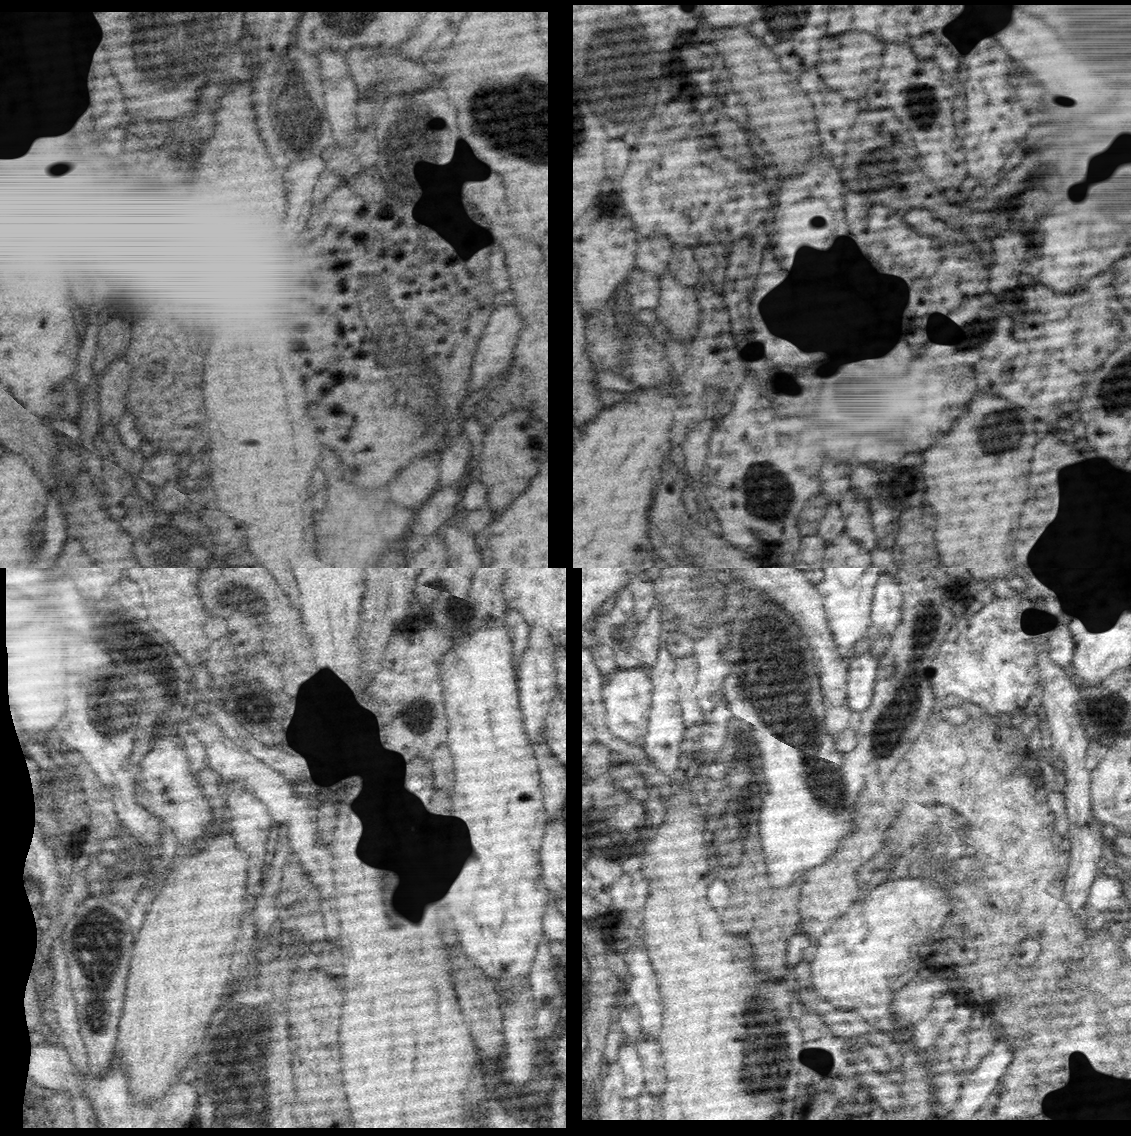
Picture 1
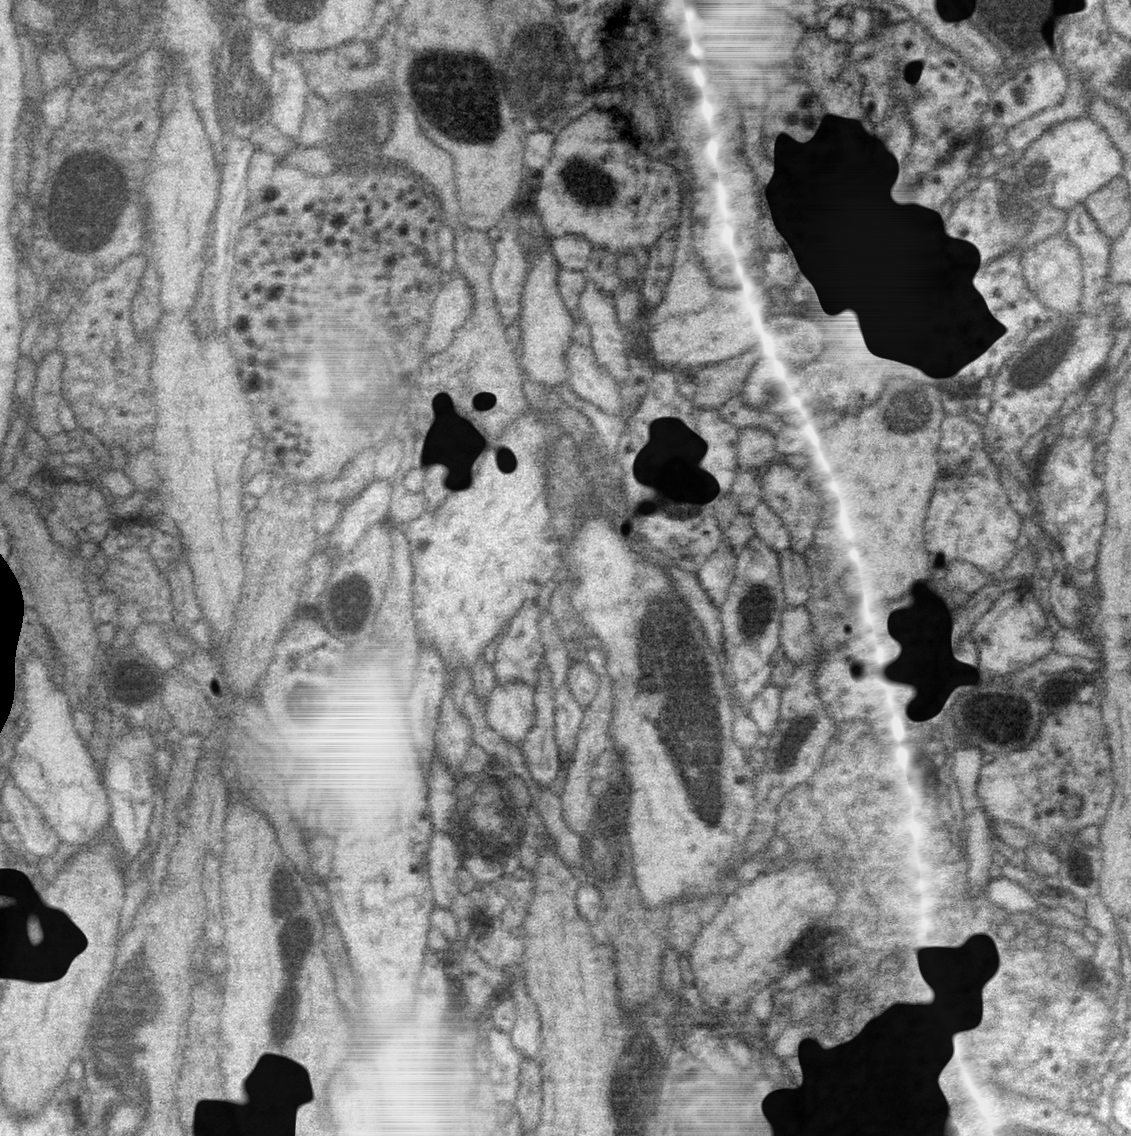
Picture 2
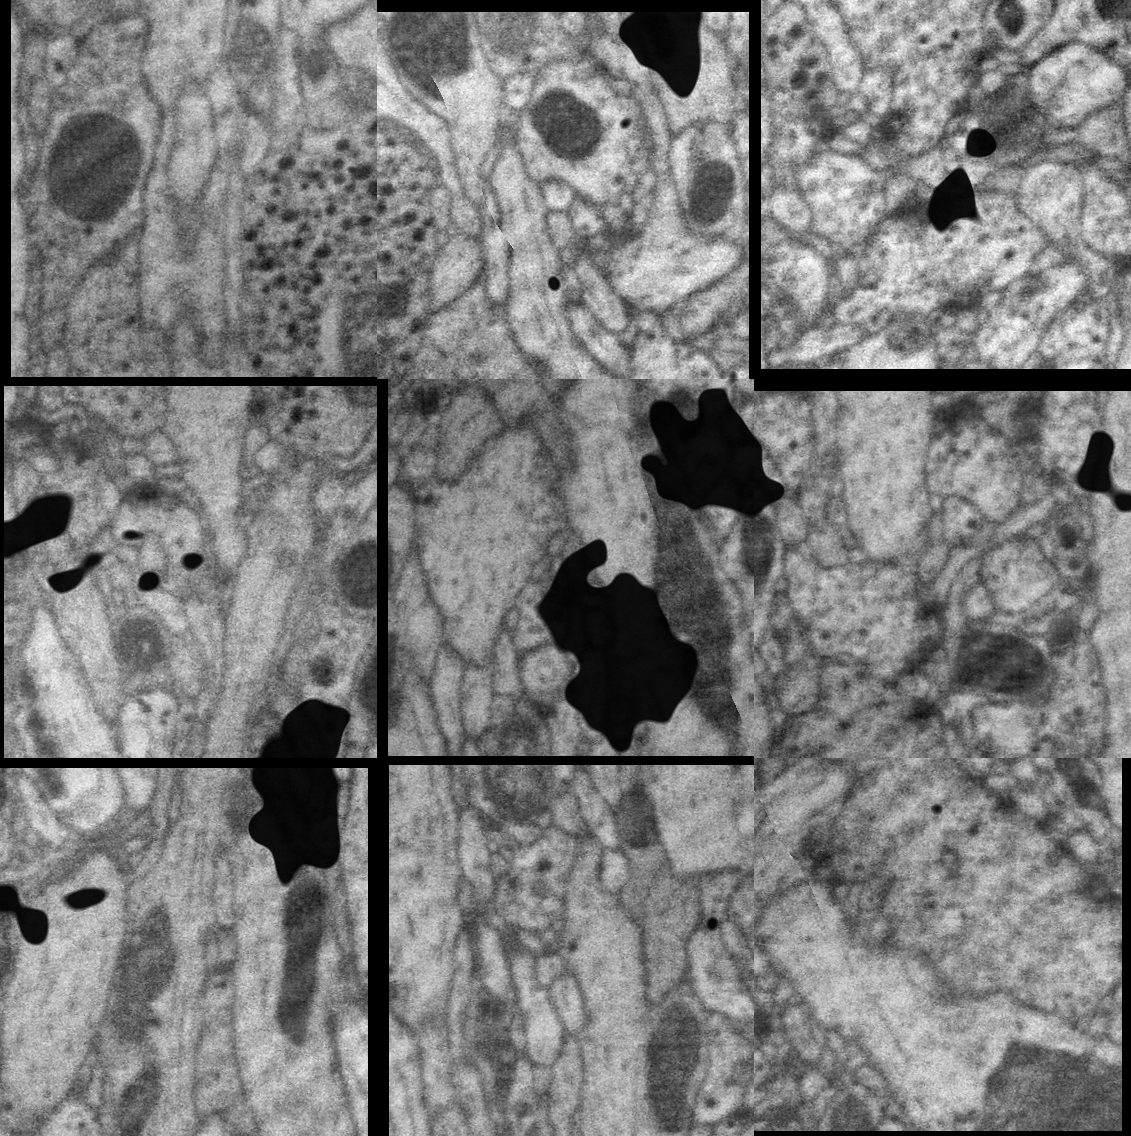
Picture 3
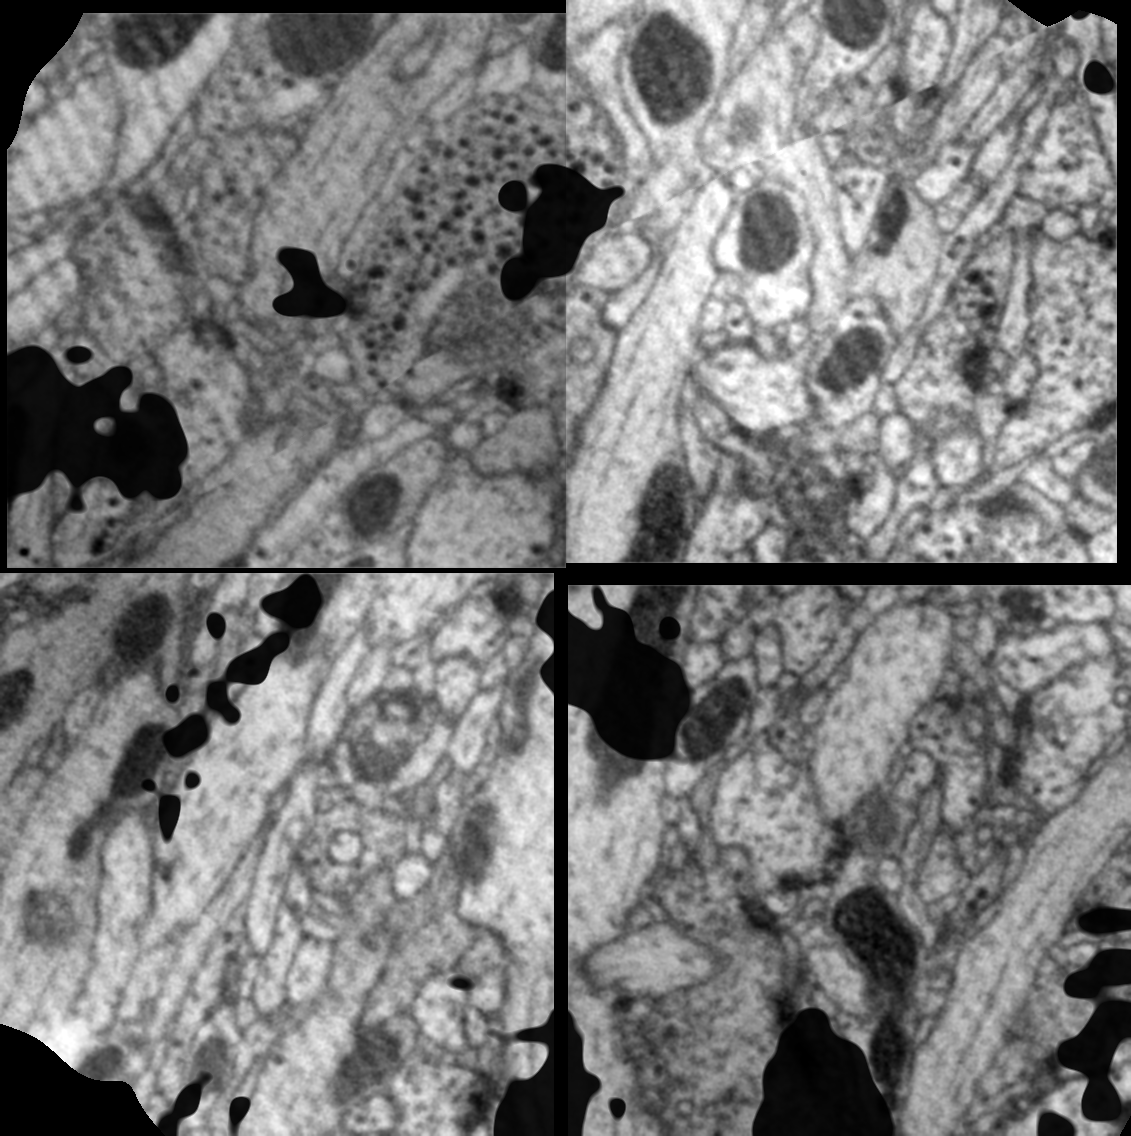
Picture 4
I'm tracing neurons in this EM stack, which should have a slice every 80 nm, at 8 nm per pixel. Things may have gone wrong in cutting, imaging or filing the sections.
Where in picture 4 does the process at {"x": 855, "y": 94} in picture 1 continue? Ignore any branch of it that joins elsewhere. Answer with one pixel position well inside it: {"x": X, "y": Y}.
{"x": 1022, "y": 212}

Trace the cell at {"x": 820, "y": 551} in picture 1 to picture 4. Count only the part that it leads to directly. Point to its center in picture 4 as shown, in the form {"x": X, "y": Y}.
{"x": 704, "y": 663}

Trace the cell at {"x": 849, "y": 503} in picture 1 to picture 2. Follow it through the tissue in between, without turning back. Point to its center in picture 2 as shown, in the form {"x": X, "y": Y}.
{"x": 768, "y": 528}

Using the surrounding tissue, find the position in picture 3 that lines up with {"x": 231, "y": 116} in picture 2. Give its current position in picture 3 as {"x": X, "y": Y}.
{"x": 235, "y": 76}

